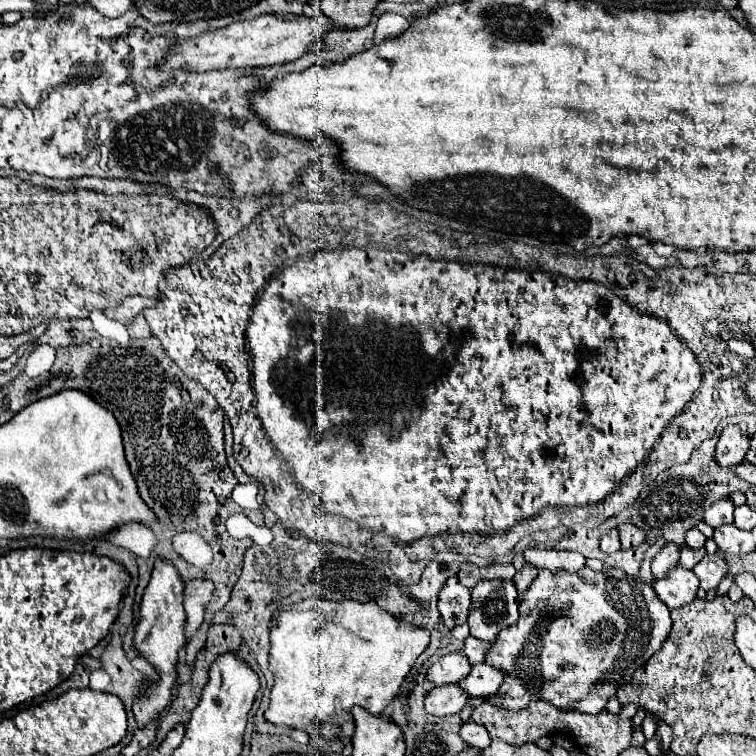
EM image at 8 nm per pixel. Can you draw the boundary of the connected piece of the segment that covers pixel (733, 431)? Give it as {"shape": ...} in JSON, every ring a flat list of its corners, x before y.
{"shape":[[726,426,716,444,716,462,718,466,736,466,744,460,744,452,748,452,750,436,740,426]]}

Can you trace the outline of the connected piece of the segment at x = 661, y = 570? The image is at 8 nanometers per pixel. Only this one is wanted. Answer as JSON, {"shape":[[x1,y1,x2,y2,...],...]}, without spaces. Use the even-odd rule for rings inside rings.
{"shape":[[666,544,652,560,652,576,662,578,668,574,668,570,678,562,680,548,676,544]]}

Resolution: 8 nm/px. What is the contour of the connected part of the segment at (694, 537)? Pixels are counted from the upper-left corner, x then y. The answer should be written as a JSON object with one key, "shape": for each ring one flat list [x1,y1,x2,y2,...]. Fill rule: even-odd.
{"shape":[[690,528,688,532,686,532,686,538,684,538,684,544,693,550,698,550,704,547,706,542,706,536,698,530,698,528]]}

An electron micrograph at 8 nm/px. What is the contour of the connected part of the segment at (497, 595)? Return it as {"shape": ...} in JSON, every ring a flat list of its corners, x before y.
{"shape":[[480,580,472,590,468,614,470,636,492,642,502,628,516,624,520,594,510,580]]}

